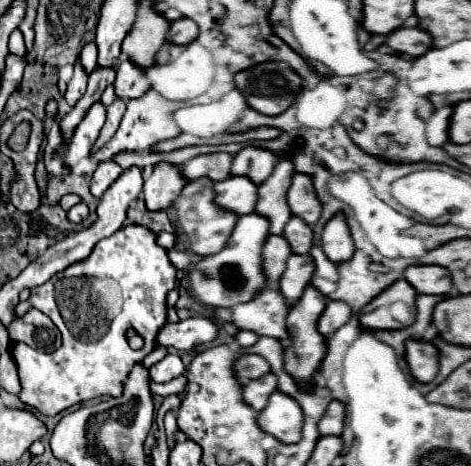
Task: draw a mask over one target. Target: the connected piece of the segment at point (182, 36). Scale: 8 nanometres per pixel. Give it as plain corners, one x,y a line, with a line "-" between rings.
181,17
181,19
171,23
171,29
167,33
167,41
177,43
177,45
185,45
185,43
191,43
197,35
199,35
197,23
193,19

